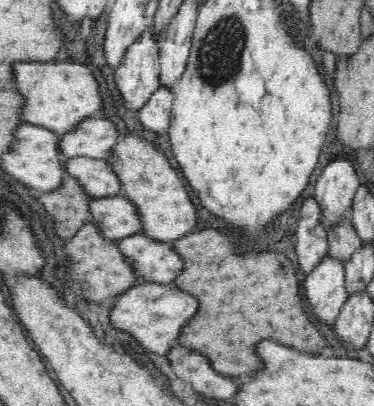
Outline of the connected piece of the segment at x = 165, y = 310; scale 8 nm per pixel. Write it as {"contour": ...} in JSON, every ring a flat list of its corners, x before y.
{"contour":[[138,282,135,286,120,292,108,303,110,310,106,312,106,322,110,330,120,331,129,341,136,340,138,346,146,348,153,354,162,356,168,348,178,344,178,328,190,320,198,302,192,295,178,290,175,284,158,284]]}

